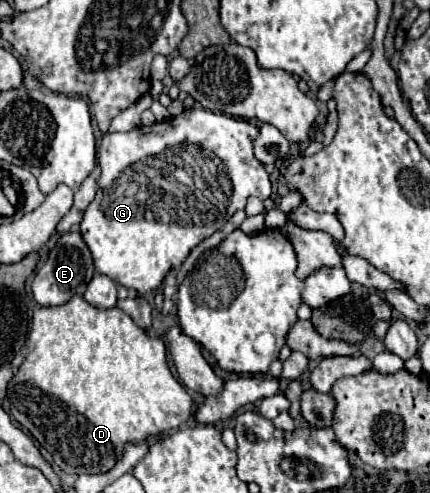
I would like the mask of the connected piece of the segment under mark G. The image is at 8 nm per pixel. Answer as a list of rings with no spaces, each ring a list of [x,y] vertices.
[[[198,102],[191,108],[187,108],[183,114],[175,116],[173,120],[167,122],[157,122],[153,126],[139,126],[131,132],[123,132],[123,134],[105,134],[101,140],[101,148],[99,148],[99,166],[101,166],[101,178],[99,178],[99,188],[97,188],[97,196],[95,200],[87,206],[85,214],[83,214],[83,222],[81,222],[81,234],[93,254],[93,262],[95,262],[95,270],[99,274],[105,274],[109,278],[113,278],[117,284],[125,286],[125,288],[133,288],[139,294],[143,292],[155,292],[163,278],[167,276],[167,272],[171,268],[177,268],[183,264],[183,260],[187,258],[187,254],[199,244],[203,242],[207,236],[215,234],[217,230],[221,230],[227,220],[237,212],[245,208],[245,202],[249,196],[257,196],[261,200],[267,200],[271,196],[271,182],[269,176],[265,172],[265,166],[255,158],[253,154],[253,142],[259,134],[259,128],[243,118],[233,118],[233,116],[225,116],[225,114],[215,114],[205,110]]]

